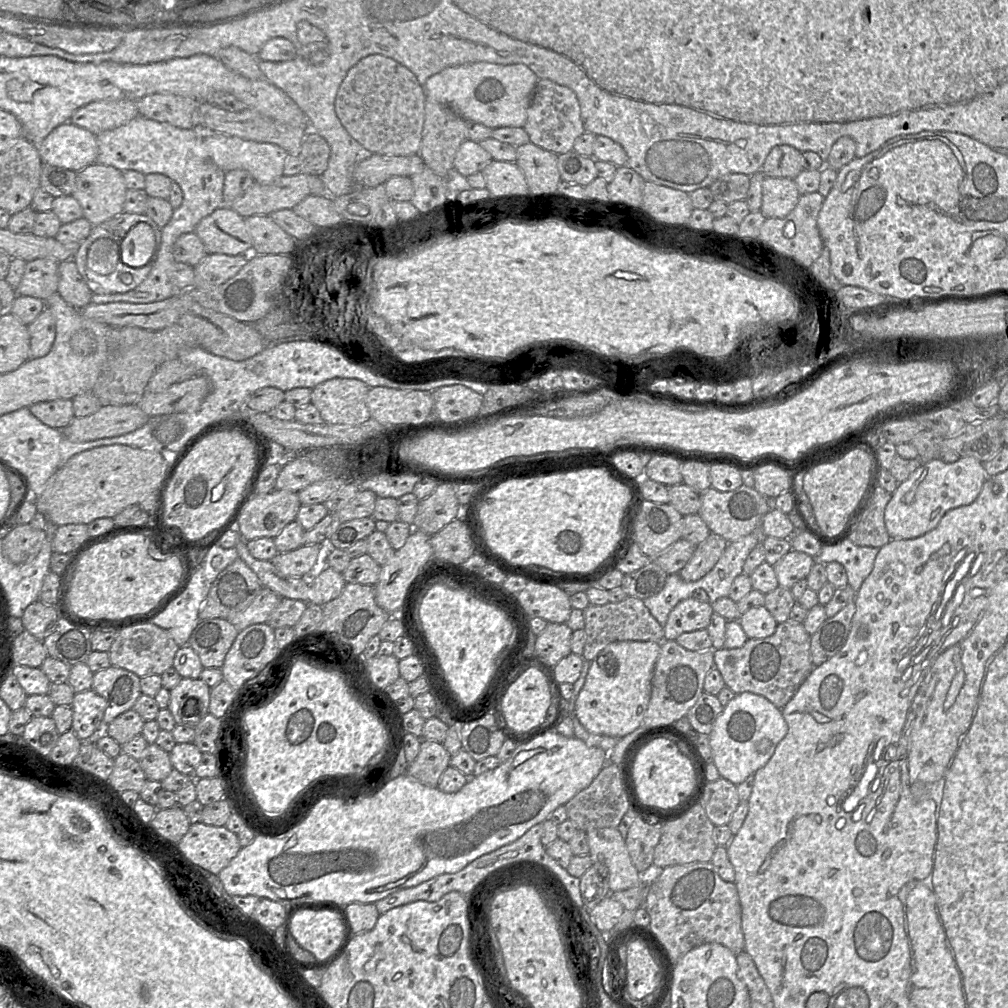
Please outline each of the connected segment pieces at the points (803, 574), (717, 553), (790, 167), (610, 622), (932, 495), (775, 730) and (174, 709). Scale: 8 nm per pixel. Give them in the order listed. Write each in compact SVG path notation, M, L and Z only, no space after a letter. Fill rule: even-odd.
M790 550L774 565L779 586L792 588L796 582L807 578L815 563L814 557L804 552Z
M710 533L703 542L697 545L692 558L678 574L687 582L701 579L712 570L728 543L720 535Z
M790 145L773 147L761 167L765 177L791 179L795 179L802 170L802 152Z
M627 596L624 600L604 605L589 604L584 610L586 642L582 658L591 662L608 644L615 641L654 641L662 643L664 627L652 616L643 600Z
M960 457L953 463L932 459L922 463L891 495L884 521L891 539L913 539L933 530L951 509L973 503L987 479L983 464L973 457Z
M751 692L735 694L724 706L709 734L713 763L721 778L739 785L750 775L754 775L767 764L787 732L788 725L782 710L766 697Z
M181 678L179 683L169 690L167 708L177 725L196 725L209 713L210 689L201 678Z

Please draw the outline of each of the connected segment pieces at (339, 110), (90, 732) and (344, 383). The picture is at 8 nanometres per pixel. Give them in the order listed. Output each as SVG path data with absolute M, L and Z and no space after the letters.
M382 55L361 59L337 92L335 111L346 131L373 154L408 156L419 153L425 121L425 91L405 66Z
M89 689L75 693L71 707L71 729L81 741L93 741L103 730L106 700Z
M333 378L312 390L312 401L329 424L359 425L371 418L367 407L370 387L354 378Z

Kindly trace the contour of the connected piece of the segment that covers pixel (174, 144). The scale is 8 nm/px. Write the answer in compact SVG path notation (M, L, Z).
M139 115L123 126L95 136L98 145L97 164L113 166L121 172L134 170L144 175L164 174L181 187L183 202L179 208L174 210L171 220L161 230L162 245L147 278L135 289L126 293L93 294L92 303L148 304L168 299L176 293L183 292L176 291L170 281L170 267L175 262L173 245L182 234L194 232L203 218L212 214L216 209L226 206L223 199L226 172L205 157L199 129L181 129Z

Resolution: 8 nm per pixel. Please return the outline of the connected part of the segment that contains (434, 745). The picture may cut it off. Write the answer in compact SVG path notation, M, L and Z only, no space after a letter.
M422 740L416 759L408 765L407 774L432 788L437 788L441 775L450 766L451 755L443 743Z

